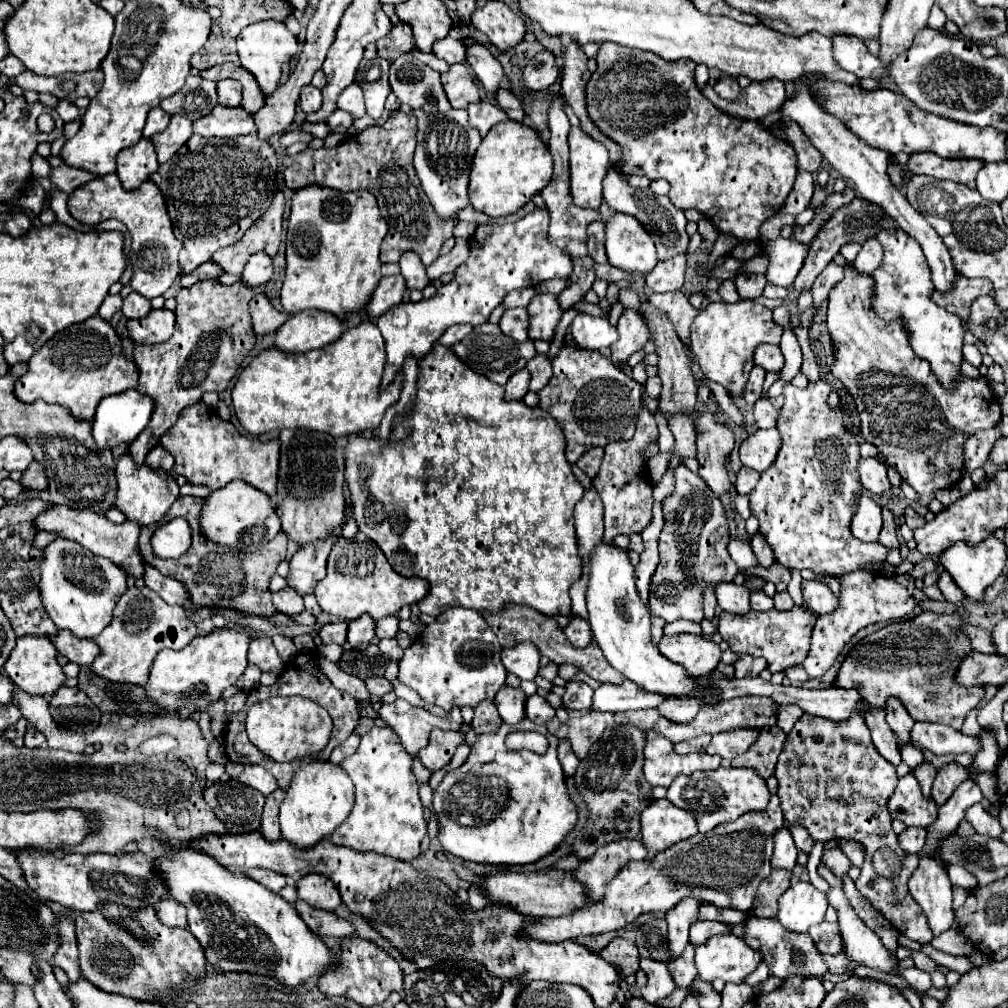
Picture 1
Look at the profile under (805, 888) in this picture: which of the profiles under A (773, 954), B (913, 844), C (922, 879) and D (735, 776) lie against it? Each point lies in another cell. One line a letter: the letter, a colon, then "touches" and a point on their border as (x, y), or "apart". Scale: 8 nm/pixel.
A: touches (789, 929)
B: apart
C: apart
D: apart

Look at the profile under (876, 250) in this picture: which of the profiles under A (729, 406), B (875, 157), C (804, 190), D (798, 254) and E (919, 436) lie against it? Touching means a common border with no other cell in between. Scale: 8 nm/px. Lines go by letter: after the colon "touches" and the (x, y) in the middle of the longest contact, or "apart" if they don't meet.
A: apart
B: apart
C: apart
D: apart
E: touches (860, 271)

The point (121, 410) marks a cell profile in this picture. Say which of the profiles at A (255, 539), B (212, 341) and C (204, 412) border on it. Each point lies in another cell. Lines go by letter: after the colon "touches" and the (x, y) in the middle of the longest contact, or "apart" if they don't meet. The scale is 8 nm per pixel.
A: apart
B: touches (149, 417)
C: apart

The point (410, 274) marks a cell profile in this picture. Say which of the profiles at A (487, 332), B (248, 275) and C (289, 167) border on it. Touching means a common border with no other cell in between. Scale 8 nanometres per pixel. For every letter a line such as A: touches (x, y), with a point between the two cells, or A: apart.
A: apart
B: apart
C: touches (416, 255)

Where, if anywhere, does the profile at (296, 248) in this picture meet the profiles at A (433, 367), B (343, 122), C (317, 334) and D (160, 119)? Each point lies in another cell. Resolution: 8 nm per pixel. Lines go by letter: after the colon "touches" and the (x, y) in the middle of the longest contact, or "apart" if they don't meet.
A: apart
B: apart
C: touches (321, 310)
D: apart

